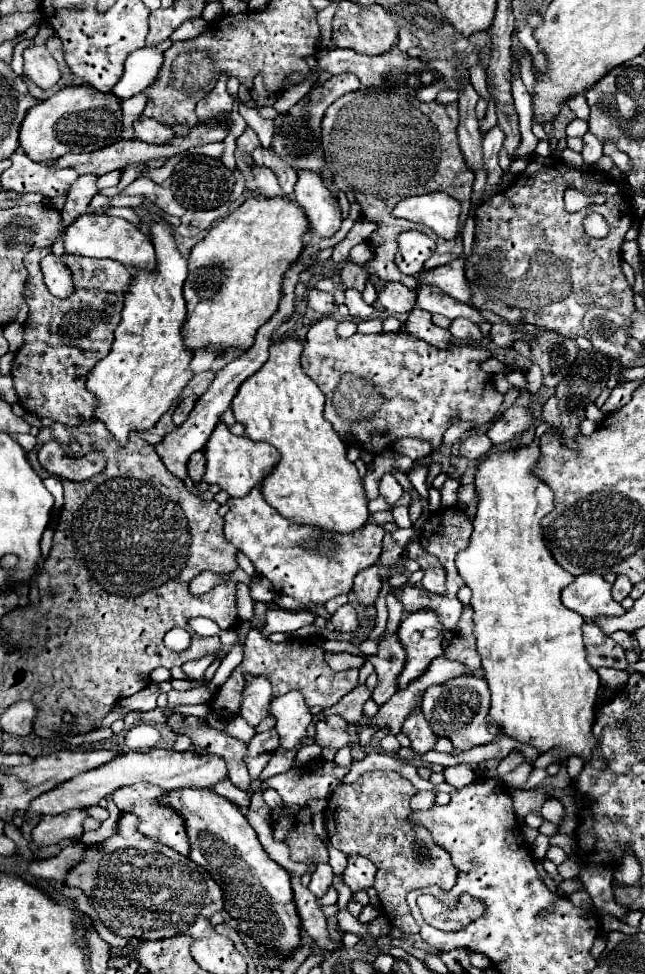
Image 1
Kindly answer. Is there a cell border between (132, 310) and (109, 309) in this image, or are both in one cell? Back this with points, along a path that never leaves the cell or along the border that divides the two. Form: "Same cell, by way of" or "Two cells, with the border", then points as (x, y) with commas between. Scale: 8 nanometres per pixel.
Two cells, with the border (97, 363), (107, 357), (111, 350), (115, 329), (121, 322), (121, 311), (124, 305), (123, 293), (128, 289), (128, 284), (131, 282), (132, 269)

